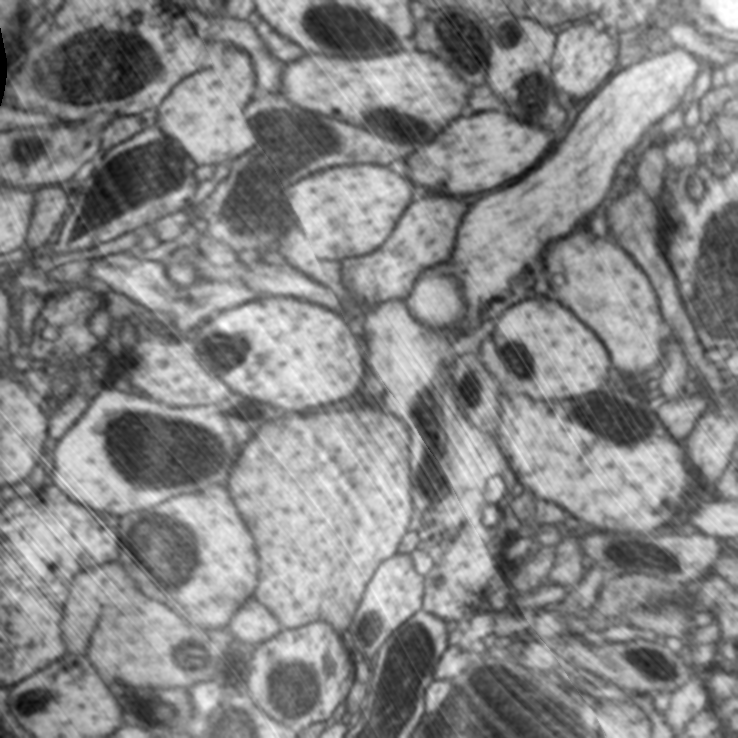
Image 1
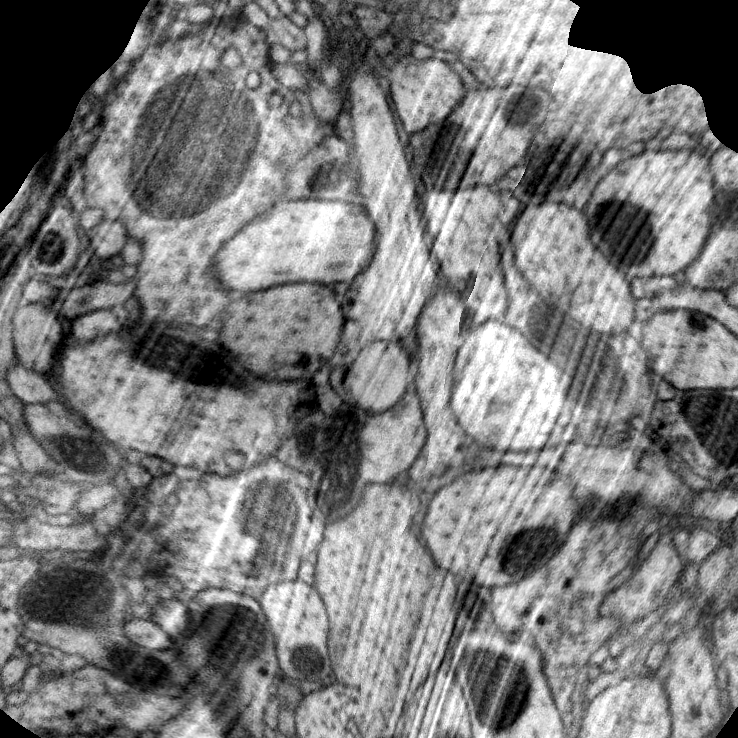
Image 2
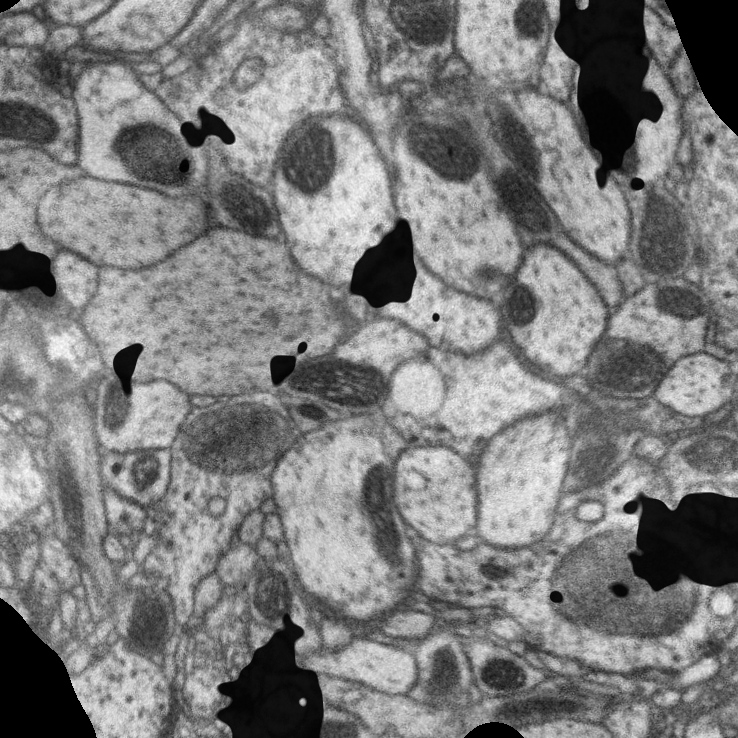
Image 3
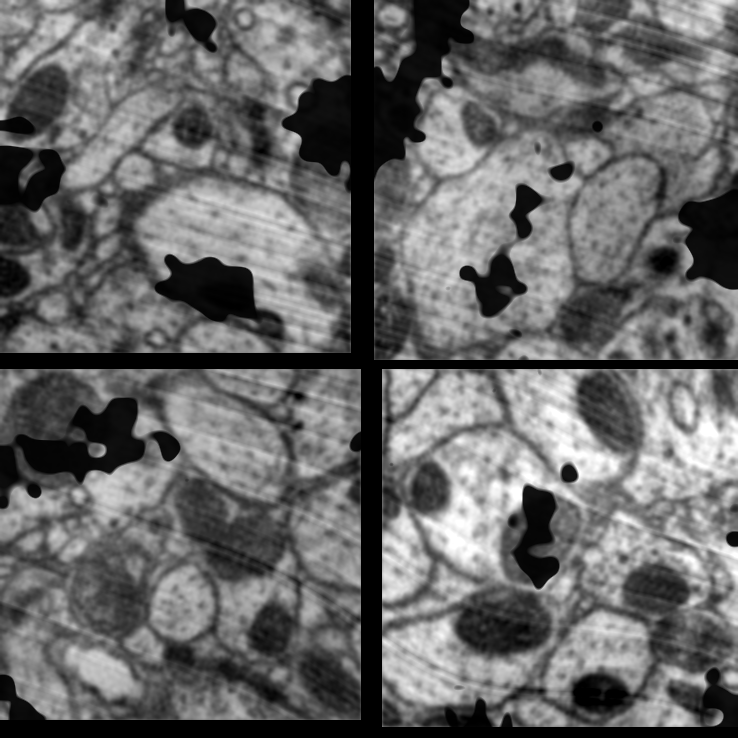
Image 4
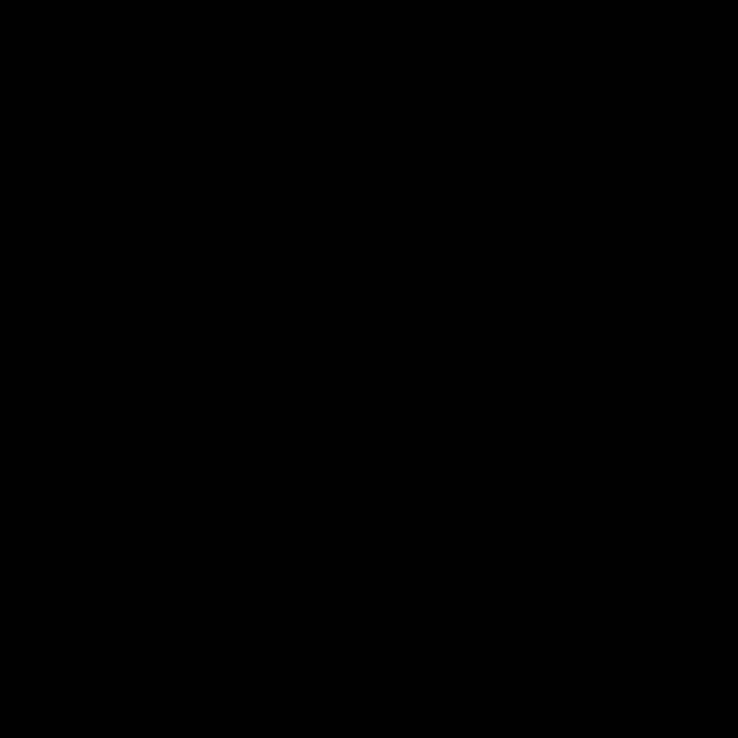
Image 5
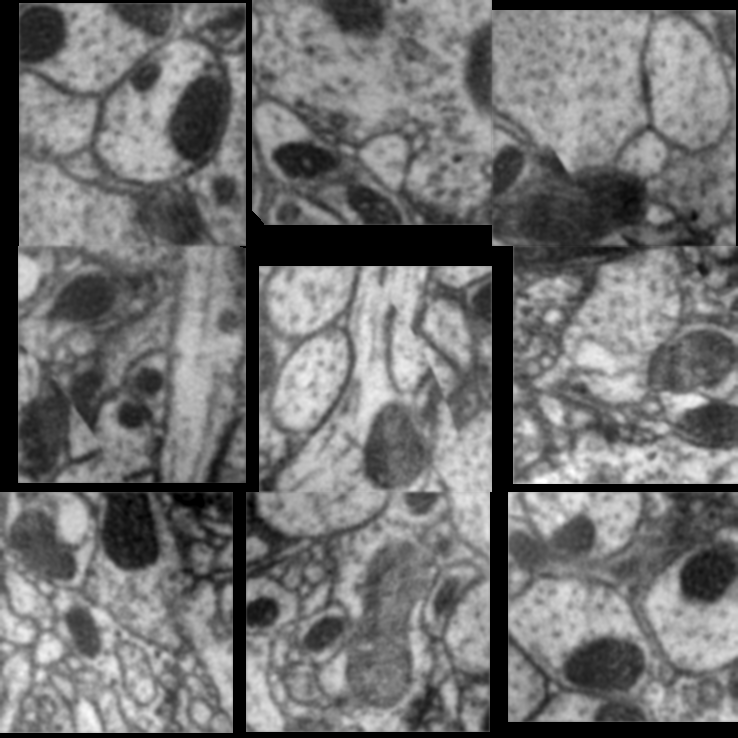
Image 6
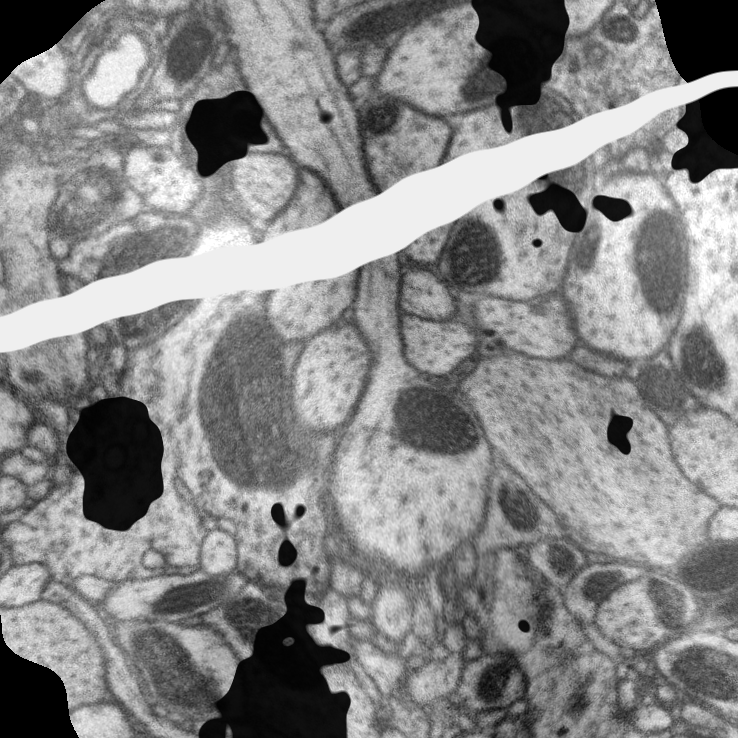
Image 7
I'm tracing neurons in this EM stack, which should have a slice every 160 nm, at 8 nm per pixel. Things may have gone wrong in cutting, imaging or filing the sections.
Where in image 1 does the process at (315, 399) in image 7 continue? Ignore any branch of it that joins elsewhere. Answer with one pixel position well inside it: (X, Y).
(548, 353)

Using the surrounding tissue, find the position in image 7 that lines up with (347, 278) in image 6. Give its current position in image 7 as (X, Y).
(340, 290)

